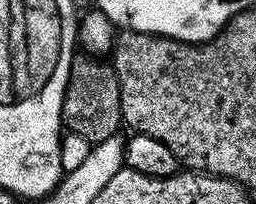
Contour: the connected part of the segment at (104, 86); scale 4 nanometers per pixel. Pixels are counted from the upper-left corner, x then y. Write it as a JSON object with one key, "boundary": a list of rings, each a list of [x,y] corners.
{"boundary":[[[86,52],[74,56],[62,103],[62,122],[65,131],[80,134],[80,138],[88,138],[92,146],[106,138],[119,135],[123,127],[119,80],[116,78],[113,65],[100,60],[103,59]]]}

